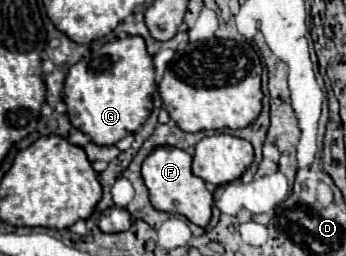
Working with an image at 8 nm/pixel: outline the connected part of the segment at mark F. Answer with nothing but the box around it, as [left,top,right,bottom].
[141,147,213,227]

